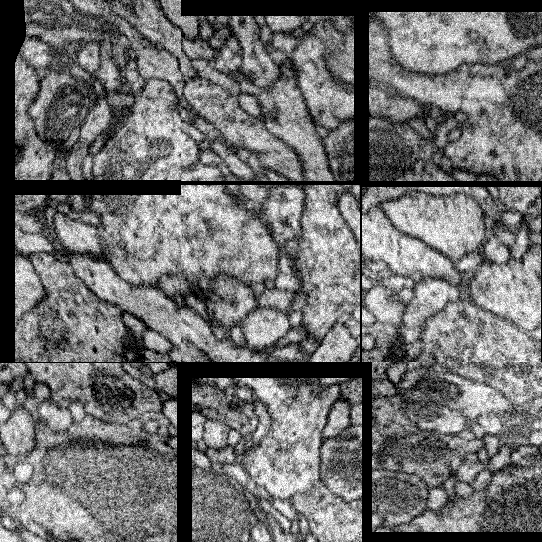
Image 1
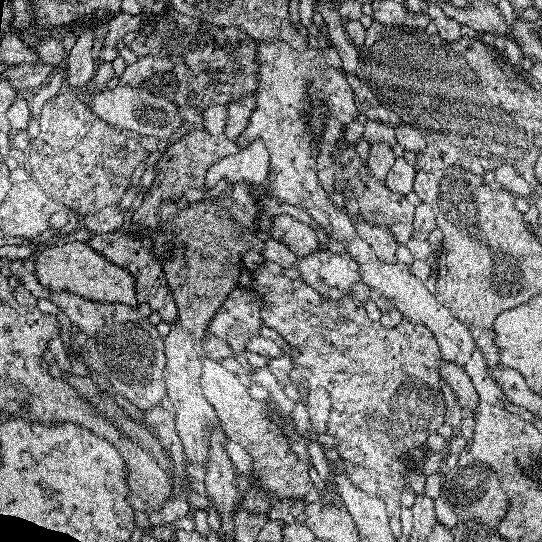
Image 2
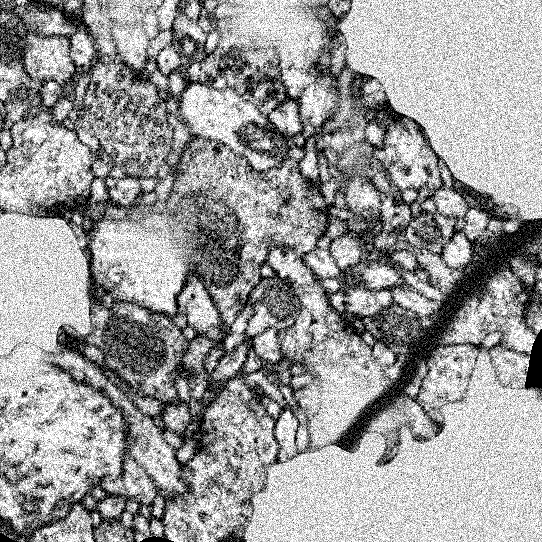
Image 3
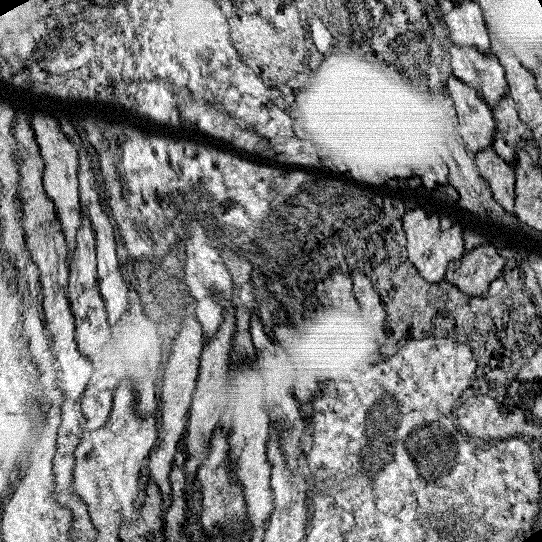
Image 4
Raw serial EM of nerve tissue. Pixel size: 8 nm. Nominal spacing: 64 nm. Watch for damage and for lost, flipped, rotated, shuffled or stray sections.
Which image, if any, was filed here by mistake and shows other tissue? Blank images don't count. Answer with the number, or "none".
4

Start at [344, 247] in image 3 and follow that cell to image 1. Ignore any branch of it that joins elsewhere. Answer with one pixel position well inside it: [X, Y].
[262, 330]

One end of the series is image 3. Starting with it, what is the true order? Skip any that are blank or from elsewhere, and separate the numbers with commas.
3, 2, 1

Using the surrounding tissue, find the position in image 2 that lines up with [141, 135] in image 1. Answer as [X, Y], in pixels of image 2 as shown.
[389, 435]

